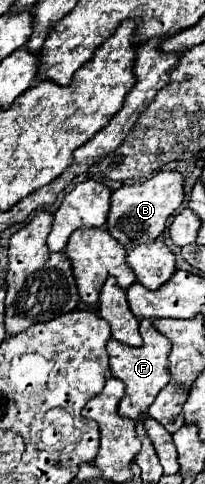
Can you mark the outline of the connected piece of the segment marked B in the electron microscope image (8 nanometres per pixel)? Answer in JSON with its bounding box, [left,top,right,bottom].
[107,171,183,247]

